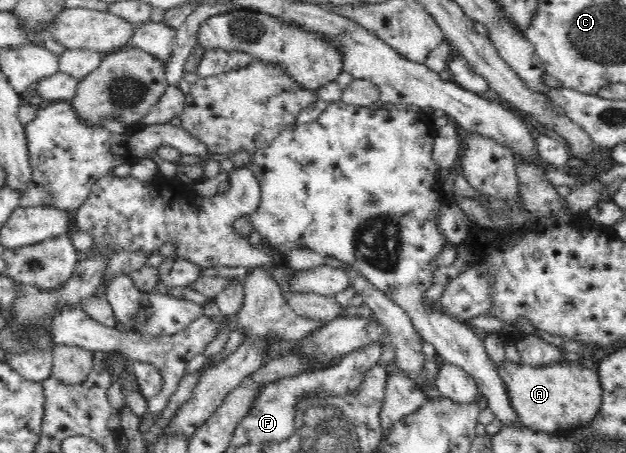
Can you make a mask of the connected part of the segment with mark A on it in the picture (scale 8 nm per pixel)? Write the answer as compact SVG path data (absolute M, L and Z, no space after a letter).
M505 359L503 364L498 366L498 371L507 385L511 403L519 413L522 425L532 432L544 435L566 435L574 429L589 427L592 424L591 420L599 414L603 396L599 375L580 363L561 360L549 366L527 366L521 362L517 364Z

